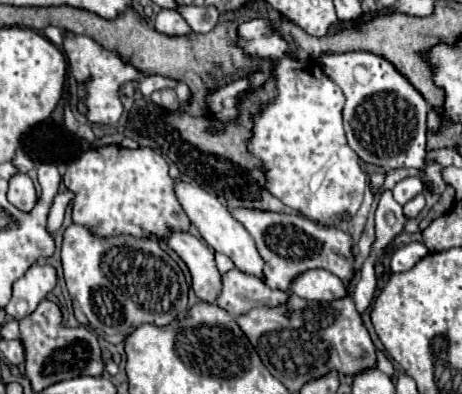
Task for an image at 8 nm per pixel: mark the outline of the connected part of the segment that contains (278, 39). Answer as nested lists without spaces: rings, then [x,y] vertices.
[[[250,19],[246,23],[240,23],[238,47],[242,47],[242,51],[250,57],[272,59],[274,63],[278,95],[266,105],[266,109],[252,117],[252,137],[246,141],[248,151],[262,163],[262,173],[266,179],[264,187],[276,199],[322,227],[336,227],[340,219],[350,219],[362,203],[366,173],[360,169],[360,159],[346,141],[346,133],[342,127],[342,107],[346,99],[342,95],[342,89],[322,71],[318,61],[298,61],[286,55],[288,41],[270,27],[268,19]]]

